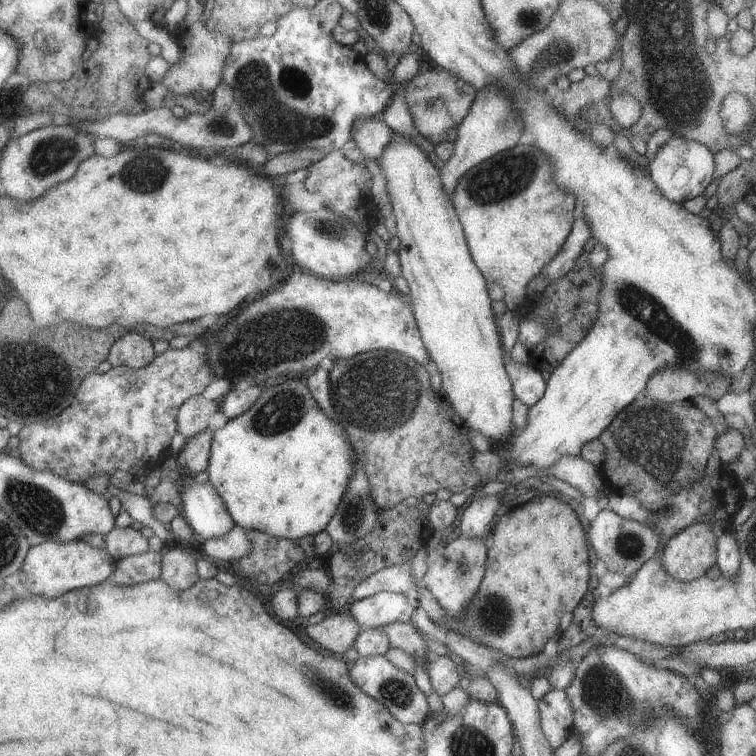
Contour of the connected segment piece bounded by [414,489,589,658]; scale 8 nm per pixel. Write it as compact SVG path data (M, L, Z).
M542 489L539 498L519 504L519 506L511 508L511 512L507 511L504 514L505 516L501 515L501 518L498 518L489 535L489 544L491 542L493 544L487 552L485 576L483 576L481 584L477 586L479 590L475 590L477 604L475 604L475 594L473 594L469 604L461 612L463 616L451 618L437 604L429 590L417 587L414 595L425 614L437 626L445 626L447 630L457 632L487 648L498 650L509 658L525 658L525 656L539 654L543 650L545 642L557 632L561 616L565 612L573 610L585 594L587 578L589 578L585 532L581 530L577 516L570 506L551 496L548 489Z

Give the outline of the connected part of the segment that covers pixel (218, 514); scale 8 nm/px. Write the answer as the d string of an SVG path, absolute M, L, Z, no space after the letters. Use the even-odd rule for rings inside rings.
M190 476L180 481L180 514L193 531L193 540L223 538L234 522L209 481L197 484Z

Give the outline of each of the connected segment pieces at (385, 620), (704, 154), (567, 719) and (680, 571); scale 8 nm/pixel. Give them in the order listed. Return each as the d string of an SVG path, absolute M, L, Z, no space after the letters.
M381 591L355 600L349 614L361 628L381 628L393 622L409 623L413 608L407 604L404 594Z
M672 135L658 148L653 160L648 164L649 178L667 200L685 204L689 199L702 194L712 180L714 154L697 141L685 140Z
M549 689L537 701L540 727L553 751L565 742L573 731L573 708L564 689Z
M695 522L667 539L658 561L671 578L694 581L716 563L716 550L713 530L703 522Z

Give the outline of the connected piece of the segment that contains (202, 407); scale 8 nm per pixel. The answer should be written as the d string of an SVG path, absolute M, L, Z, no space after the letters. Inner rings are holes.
M202 394L187 398L177 409L177 433L186 439L203 432L207 428L208 418L217 410L219 408L215 402L207 400Z

